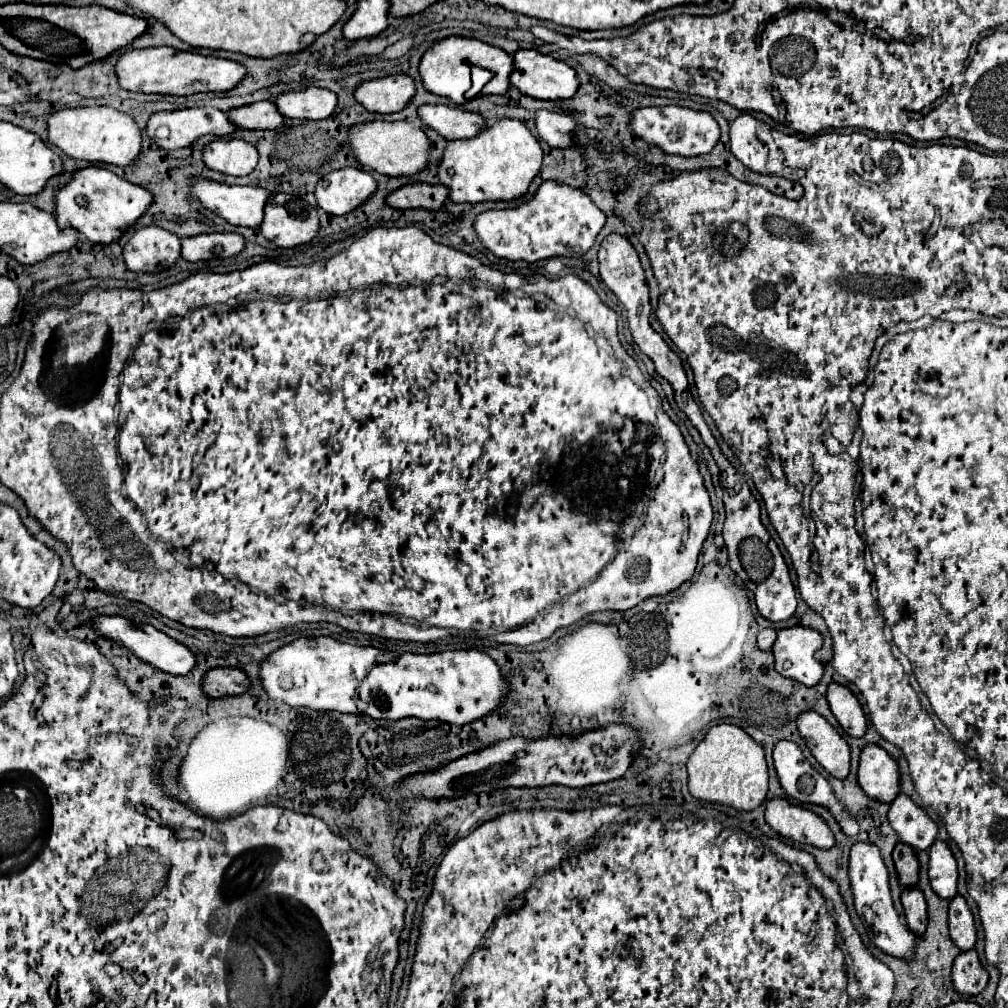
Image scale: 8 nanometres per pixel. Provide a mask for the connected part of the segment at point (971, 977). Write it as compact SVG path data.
M976 949L970 951L962 951L952 967L952 981L956 991L960 991L960 995L978 995L980 991L986 989L988 985L988 971L984 969L984 965L980 963L980 957L976 953Z

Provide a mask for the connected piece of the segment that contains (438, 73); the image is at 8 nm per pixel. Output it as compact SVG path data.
M448 37L440 43L434 43L432 49L422 57L420 61L420 75L426 85L426 89L434 95L450 97L454 103L464 105L468 99L464 93L470 89L470 69L474 65L480 65L492 73L492 79L486 85L486 95L504 95L512 87L510 75L514 71L514 57L508 55L500 47L492 47L488 43L482 43L478 39L464 39L464 37Z

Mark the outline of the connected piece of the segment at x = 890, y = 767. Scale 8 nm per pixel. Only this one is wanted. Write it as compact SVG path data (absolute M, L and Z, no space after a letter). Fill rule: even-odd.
M866 745L860 755L858 783L868 797L892 803L900 793L900 769L882 747Z

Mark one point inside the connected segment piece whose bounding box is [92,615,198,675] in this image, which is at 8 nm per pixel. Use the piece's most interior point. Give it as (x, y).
(153, 646)

